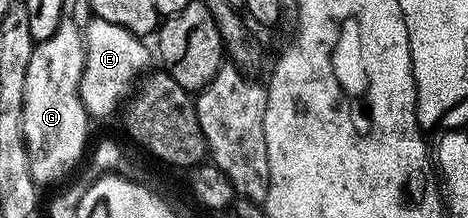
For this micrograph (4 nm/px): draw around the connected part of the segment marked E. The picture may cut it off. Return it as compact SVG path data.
M95 17L89 20L88 27L86 23L83 28L84 68L80 78L80 96L89 116L96 120L104 119L115 111L117 114L122 100L133 90L138 76L149 70L148 47L141 36L122 29L122 25L110 25L110 21Z

